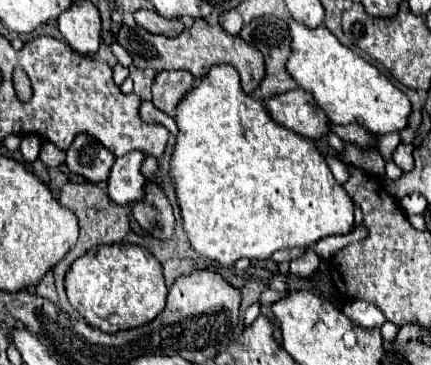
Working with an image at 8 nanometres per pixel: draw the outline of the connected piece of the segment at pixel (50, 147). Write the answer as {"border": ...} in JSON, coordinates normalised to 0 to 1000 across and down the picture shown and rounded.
{"border":[[[102,384],[97,416],[93,416],[93,438],[97,438],[107,455],[139,455],[139,449],[148,449],[148,433],[153,433],[153,416],[148,416],[148,411],[139,411],[139,405],[125,400],[121,389]]]}

